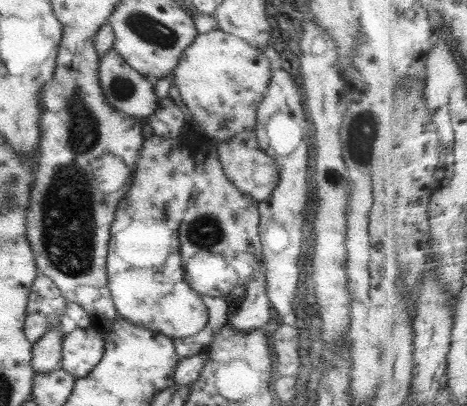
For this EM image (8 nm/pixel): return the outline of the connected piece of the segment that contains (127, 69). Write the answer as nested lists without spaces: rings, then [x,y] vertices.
[[[115,49],[100,58],[98,75],[104,100],[126,116],[146,119],[158,107],[153,83],[133,70]]]

